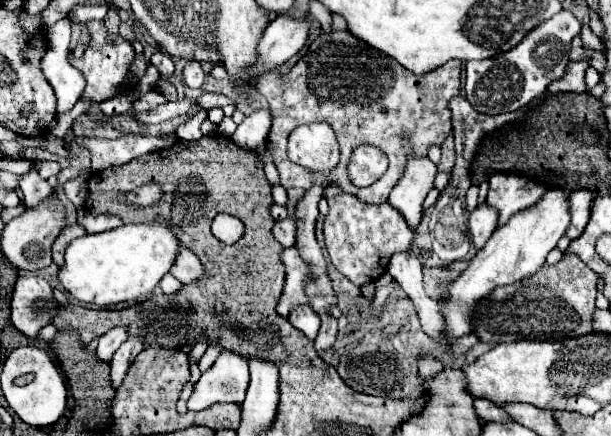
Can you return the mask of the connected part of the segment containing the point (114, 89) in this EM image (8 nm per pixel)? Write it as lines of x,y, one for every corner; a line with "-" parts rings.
91,21
87,27
91,31
91,45
85,49
81,59
75,59
73,55
69,55
69,57
71,57
71,63
87,79
87,87
83,91
83,97
87,97
87,99
91,99
95,103
101,103
103,99
111,99
111,97
121,95
121,69
123,69
121,61
123,61
123,57
129,57
129,53
133,53
133,47
125,39
119,39
117,43
107,43
105,41
105,25
103,23

